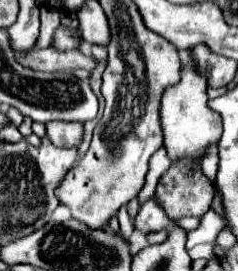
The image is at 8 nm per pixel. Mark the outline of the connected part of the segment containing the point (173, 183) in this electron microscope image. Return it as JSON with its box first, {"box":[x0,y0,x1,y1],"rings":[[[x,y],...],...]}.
{"box":[155,165,213,217],"rings":[[[171,165],[171,169],[159,179],[155,195],[163,201],[163,209],[167,209],[169,217],[171,213],[179,213],[179,217],[201,217],[211,205],[213,187],[201,169],[195,177],[183,177],[183,173]]]}

